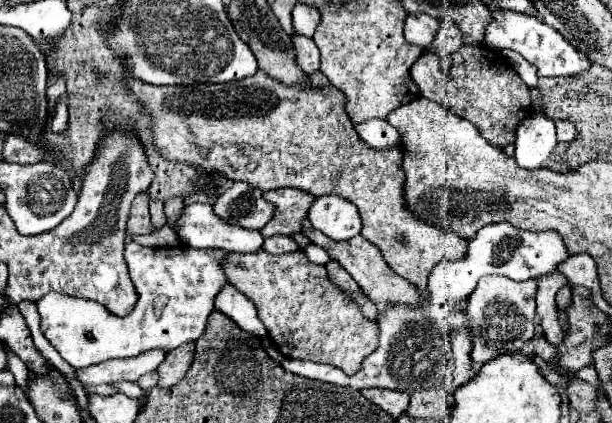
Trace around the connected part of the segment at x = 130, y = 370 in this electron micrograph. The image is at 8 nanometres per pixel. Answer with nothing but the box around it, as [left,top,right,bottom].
[76,348,168,386]

